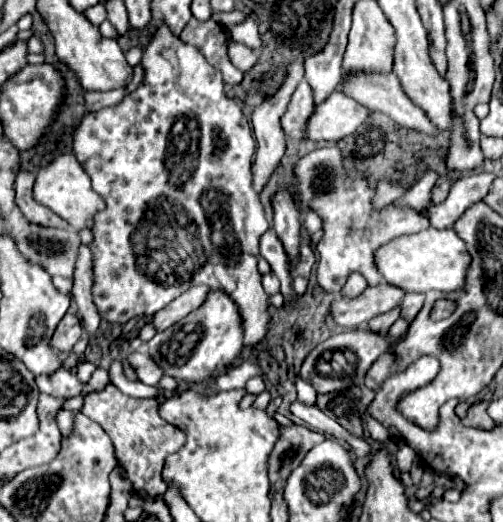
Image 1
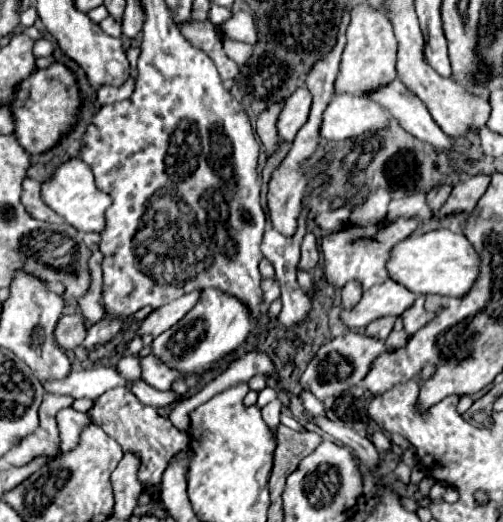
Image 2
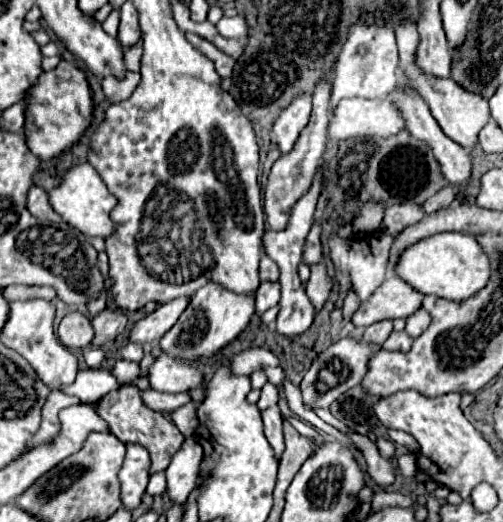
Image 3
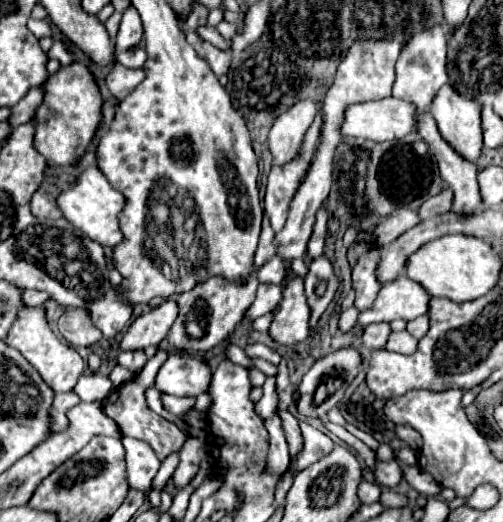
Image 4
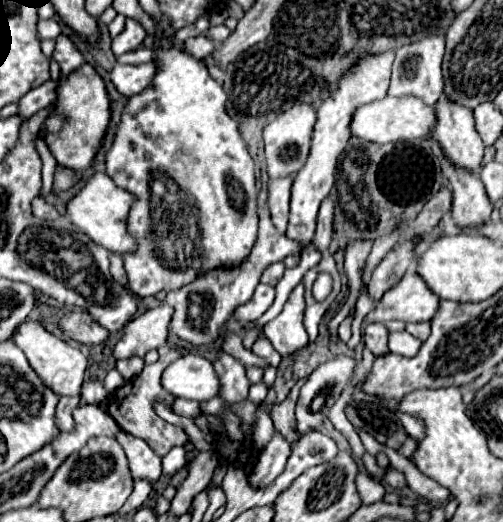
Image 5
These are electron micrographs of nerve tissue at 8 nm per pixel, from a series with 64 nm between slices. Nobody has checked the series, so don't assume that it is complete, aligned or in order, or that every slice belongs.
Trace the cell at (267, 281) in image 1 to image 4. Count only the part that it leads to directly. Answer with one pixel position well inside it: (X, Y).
(268, 298)

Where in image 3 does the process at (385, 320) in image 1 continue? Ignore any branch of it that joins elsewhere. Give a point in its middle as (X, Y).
(378, 333)

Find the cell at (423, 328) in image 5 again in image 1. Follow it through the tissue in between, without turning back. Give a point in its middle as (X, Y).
(412, 303)

